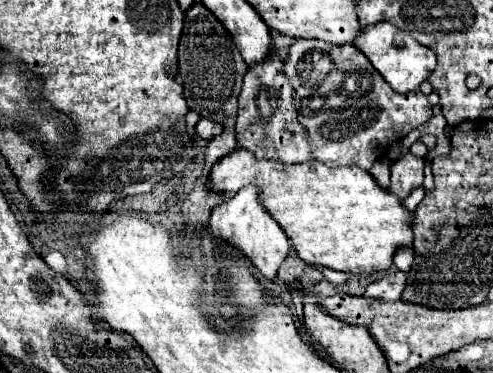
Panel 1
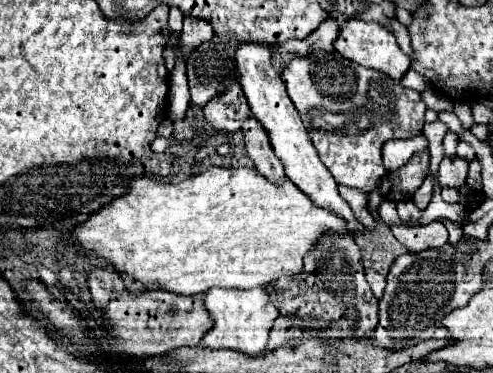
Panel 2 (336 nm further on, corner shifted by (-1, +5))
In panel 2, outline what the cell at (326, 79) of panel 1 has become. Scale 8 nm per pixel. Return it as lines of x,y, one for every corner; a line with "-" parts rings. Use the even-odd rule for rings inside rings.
337,51
295,57
283,69
281,77
323,165
339,185
371,193
383,177
383,143
389,139
423,135
423,115
427,107
417,91
399,85
395,79
375,69
361,67
341,57
-
331,113
341,115
341,119
331,119

